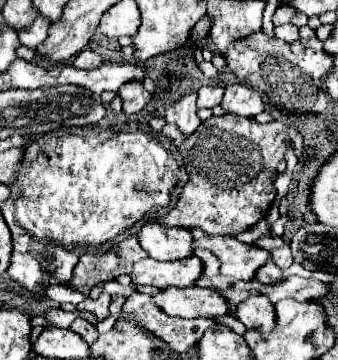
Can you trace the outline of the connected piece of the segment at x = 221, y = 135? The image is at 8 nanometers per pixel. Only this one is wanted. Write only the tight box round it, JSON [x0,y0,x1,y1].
[158,115,304,237]

